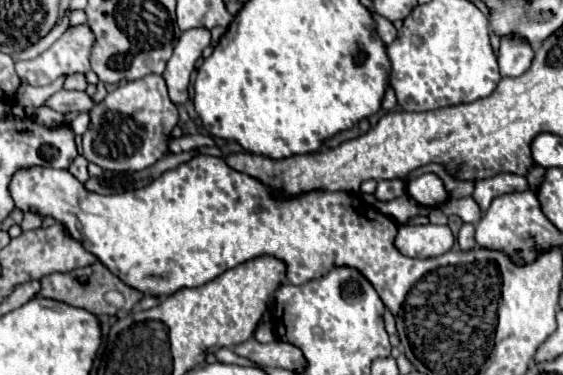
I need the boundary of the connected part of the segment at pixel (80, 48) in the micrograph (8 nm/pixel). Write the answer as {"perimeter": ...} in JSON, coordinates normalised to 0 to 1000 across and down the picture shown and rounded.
{"perimeter":[[[139,64],[124,69],[85,133],[78,133],[71,149],[57,160],[32,160],[28,165],[28,197],[53,229],[82,229],[103,213],[107,203],[124,203],[135,192],[160,192],[160,128],[167,128],[167,85],[160,85],[160,69]]]}

